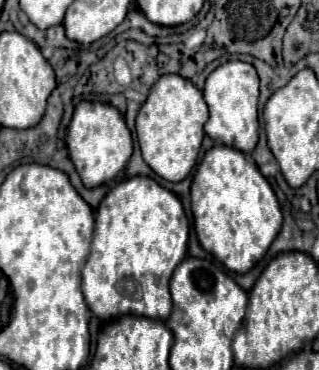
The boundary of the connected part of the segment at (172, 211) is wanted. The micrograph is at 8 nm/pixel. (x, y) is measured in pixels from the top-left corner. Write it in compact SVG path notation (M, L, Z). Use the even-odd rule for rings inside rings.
M131 177L119 183L115 189L111 189L105 195L105 199L101 201L95 213L95 237L93 237L89 259L83 267L83 295L89 309L103 321L109 321L119 315L129 315L129 313L165 321L173 309L169 279L173 269L179 265L179 261L185 259L187 239L189 239L189 221L185 217L181 201L171 191L163 189L157 181L149 177ZM125 277L131 277L135 279L137 285L141 285L141 291L137 295L127 297L121 293L119 283Z

